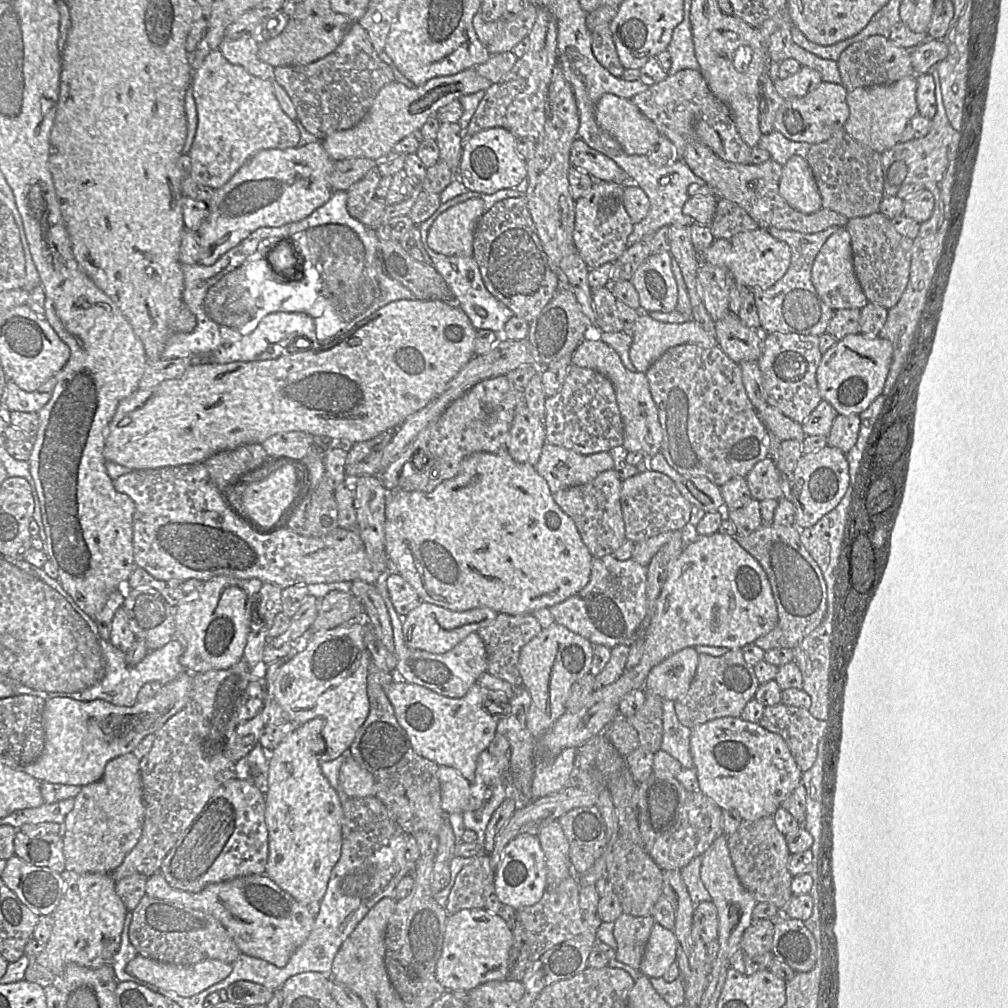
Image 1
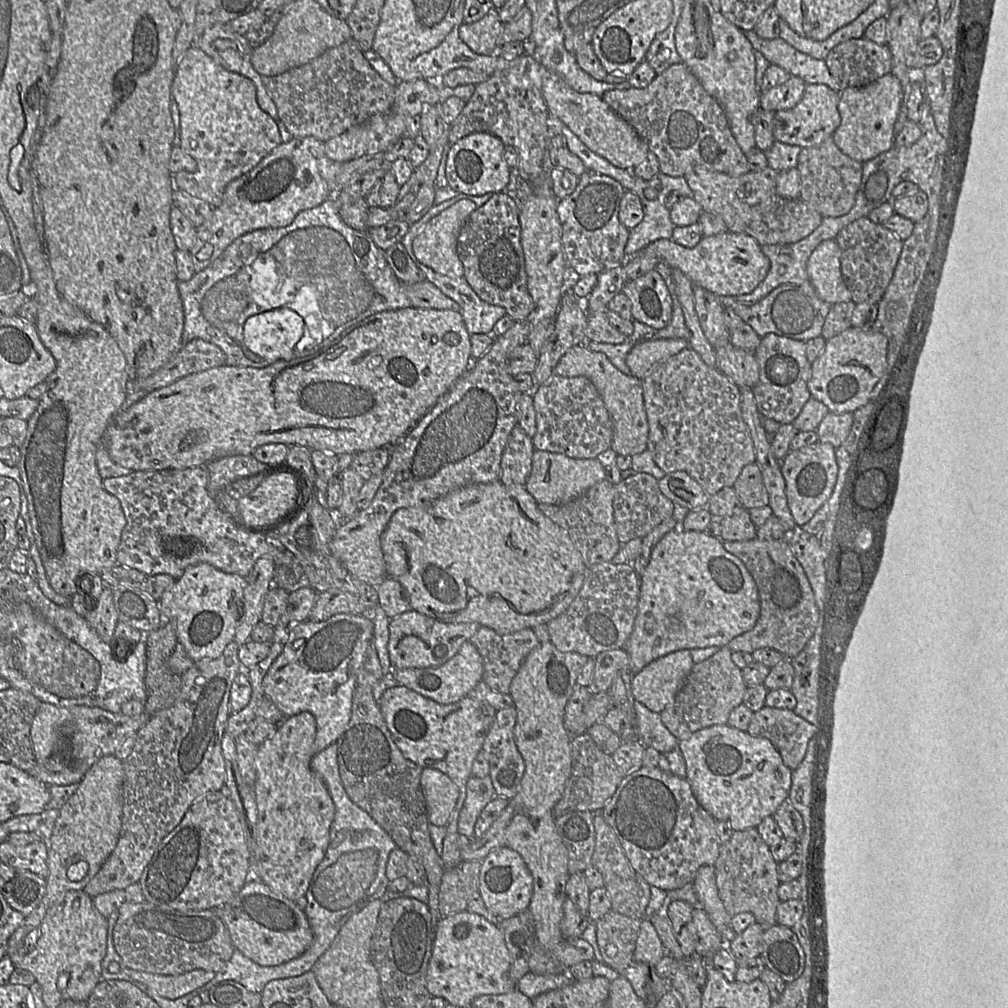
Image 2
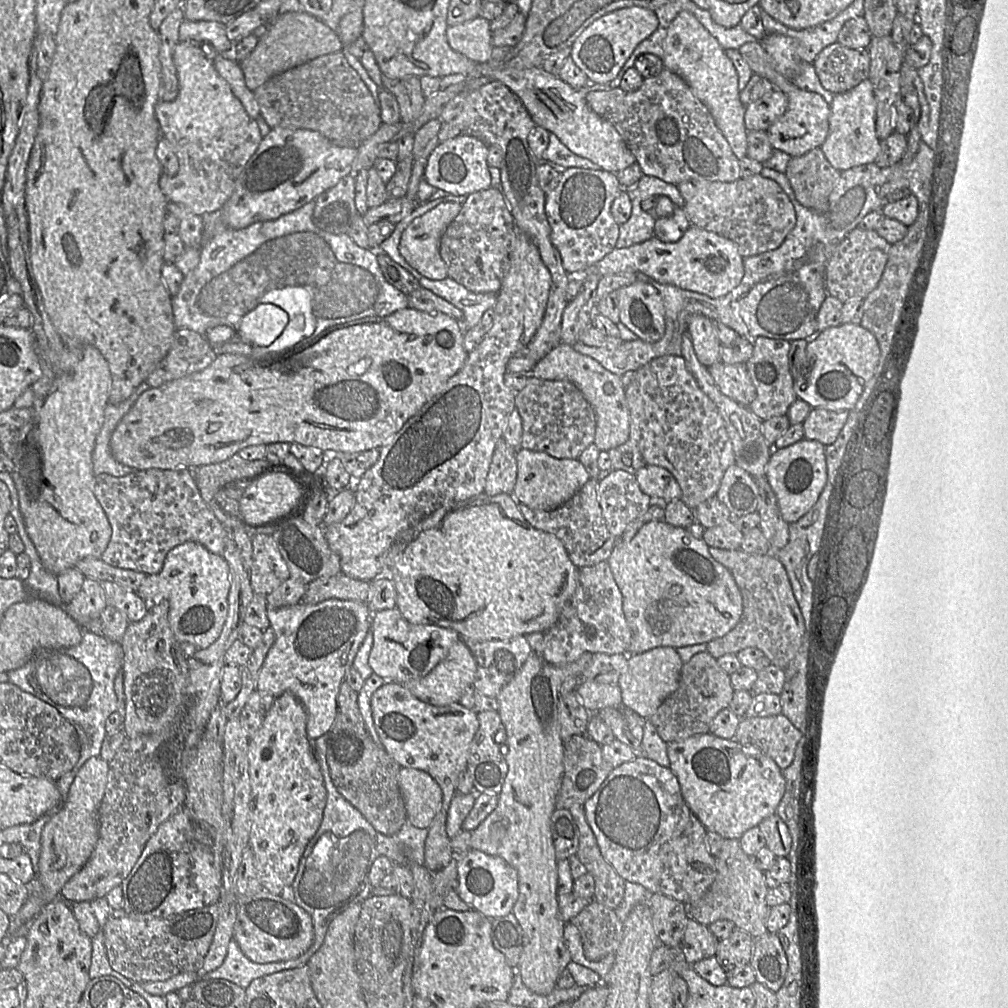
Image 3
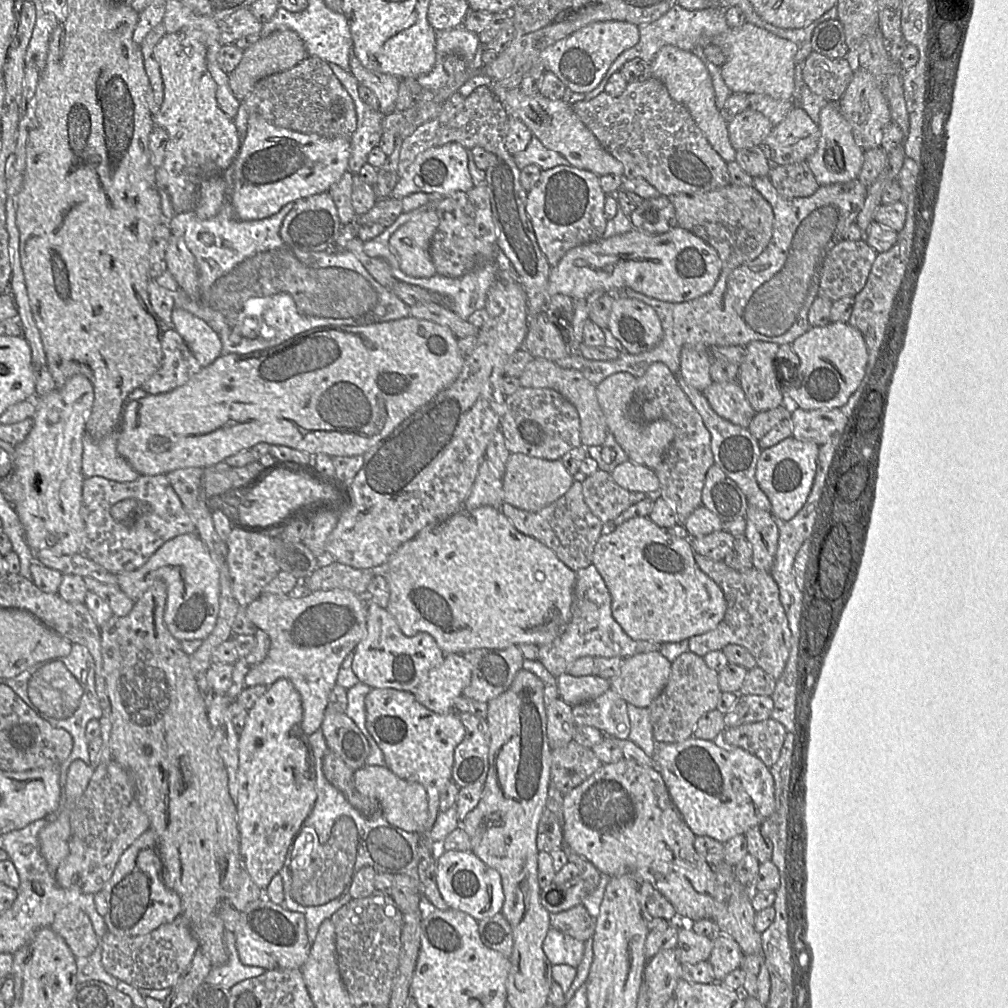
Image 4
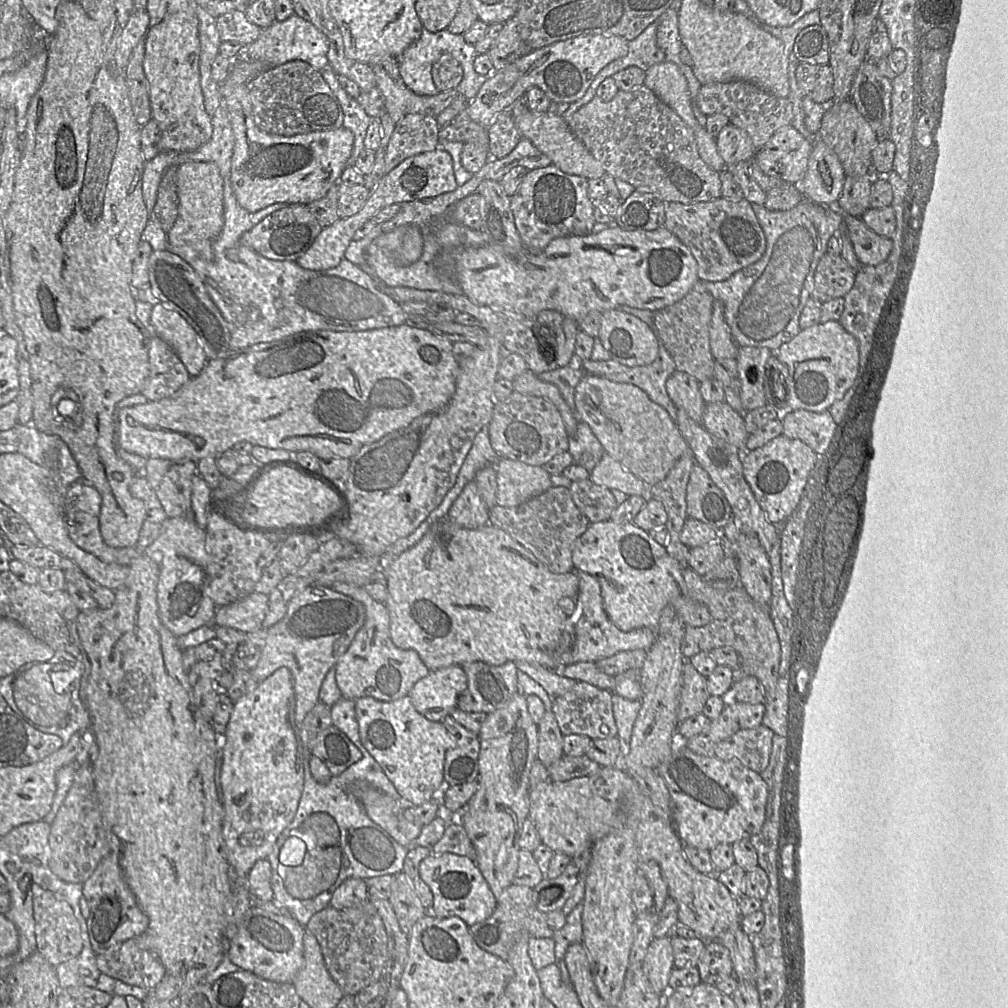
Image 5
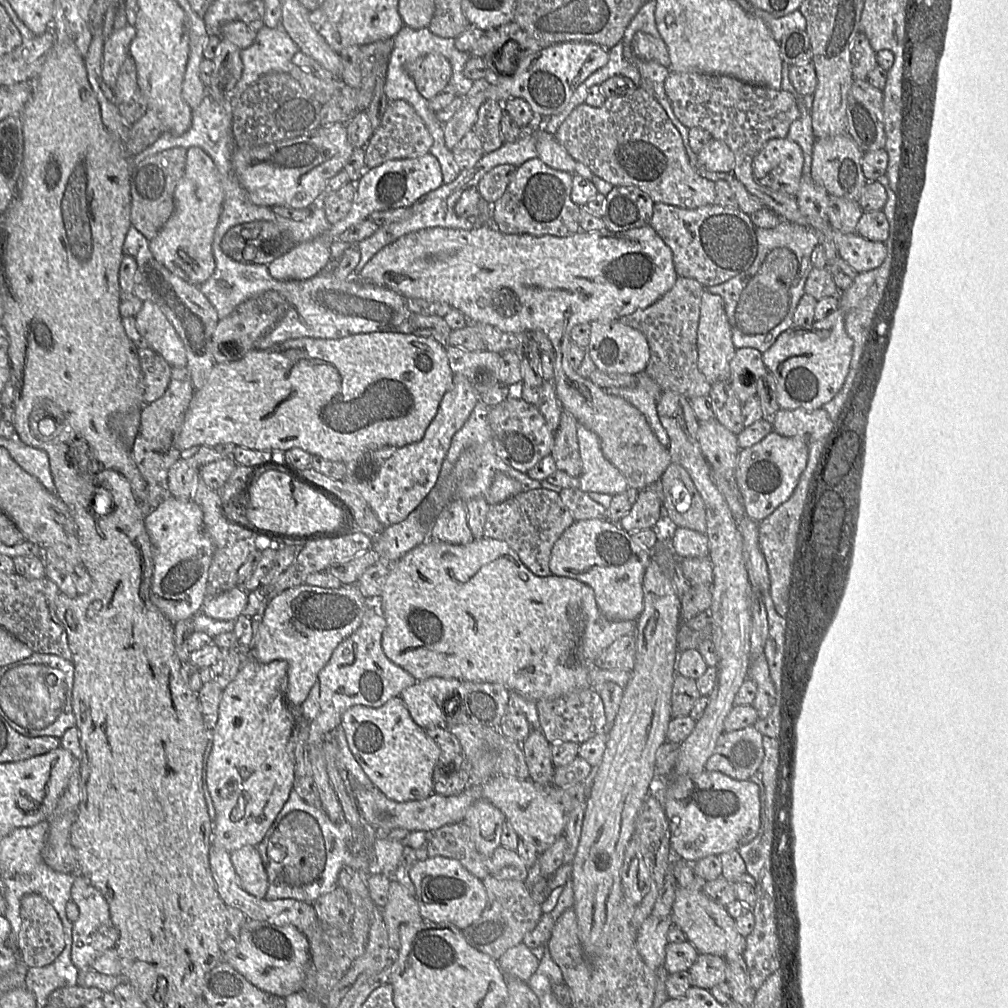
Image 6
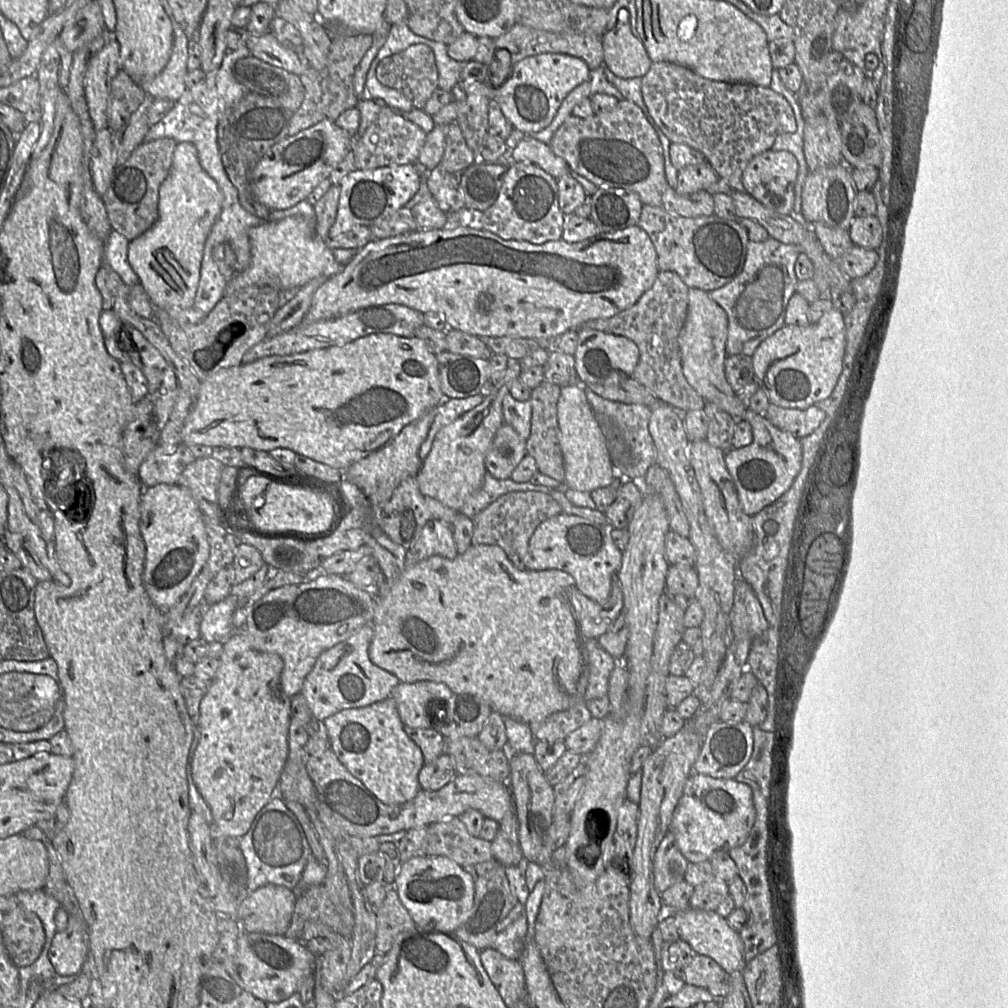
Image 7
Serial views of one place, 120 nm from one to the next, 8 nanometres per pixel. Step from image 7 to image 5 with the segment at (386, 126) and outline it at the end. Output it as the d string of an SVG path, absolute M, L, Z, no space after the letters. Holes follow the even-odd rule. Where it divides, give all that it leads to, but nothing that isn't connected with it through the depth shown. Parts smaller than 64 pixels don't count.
M413 113L401 118L395 125L385 151L385 173L407 158L436 150L439 131L436 117Z

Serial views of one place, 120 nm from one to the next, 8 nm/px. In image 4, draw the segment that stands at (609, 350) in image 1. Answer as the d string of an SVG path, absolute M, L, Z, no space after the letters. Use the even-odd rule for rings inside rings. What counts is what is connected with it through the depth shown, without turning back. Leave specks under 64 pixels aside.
M535 358L519 377L522 388L548 388L560 393L577 410L580 419L580 438L583 446L602 446L608 432L605 416L596 396L596 386L581 372L559 367L554 361Z

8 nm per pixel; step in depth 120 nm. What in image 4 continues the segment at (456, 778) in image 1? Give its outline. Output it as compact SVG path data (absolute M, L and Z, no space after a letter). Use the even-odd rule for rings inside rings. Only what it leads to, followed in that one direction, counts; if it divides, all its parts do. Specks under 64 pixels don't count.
M364 766L354 773L354 785L362 795L379 801L382 817L390 824L406 832L424 833L429 805L427 791L422 784L399 778L388 767Z

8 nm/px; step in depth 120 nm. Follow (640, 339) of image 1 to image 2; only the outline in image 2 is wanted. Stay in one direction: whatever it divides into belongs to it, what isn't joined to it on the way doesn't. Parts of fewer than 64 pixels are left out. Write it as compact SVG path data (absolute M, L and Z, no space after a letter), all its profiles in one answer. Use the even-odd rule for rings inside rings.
M684 338L643 340L635 345L626 356L630 375L642 379L659 361L687 347L689 343Z

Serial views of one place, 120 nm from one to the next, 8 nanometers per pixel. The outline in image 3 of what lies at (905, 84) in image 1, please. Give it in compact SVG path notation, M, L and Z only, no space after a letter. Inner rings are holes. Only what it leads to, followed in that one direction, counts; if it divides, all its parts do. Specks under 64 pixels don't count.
M864 80L846 92L834 95L830 103L829 132L820 146L833 168L842 172L876 160L881 147L875 123L876 101L873 85L869 80Z

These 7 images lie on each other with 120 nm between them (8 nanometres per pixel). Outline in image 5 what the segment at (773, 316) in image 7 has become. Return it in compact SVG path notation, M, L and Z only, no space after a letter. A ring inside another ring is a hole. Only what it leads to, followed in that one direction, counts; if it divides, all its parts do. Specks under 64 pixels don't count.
M809 200L787 211L769 211L764 205L754 206L754 211L766 237L763 256L725 281L705 281L704 284L713 299L723 303L724 317L738 347L754 346L777 350L801 330L799 318L812 296L817 265L826 254L829 239L843 231L843 214L835 206L825 206Z

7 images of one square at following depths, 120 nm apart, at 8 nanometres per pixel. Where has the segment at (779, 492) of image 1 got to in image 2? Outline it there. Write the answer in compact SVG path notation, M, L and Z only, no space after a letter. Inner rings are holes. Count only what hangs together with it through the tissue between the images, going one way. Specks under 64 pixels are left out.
M756 463L746 465L732 486L743 508L747 510L769 504L769 494L764 486L760 467Z

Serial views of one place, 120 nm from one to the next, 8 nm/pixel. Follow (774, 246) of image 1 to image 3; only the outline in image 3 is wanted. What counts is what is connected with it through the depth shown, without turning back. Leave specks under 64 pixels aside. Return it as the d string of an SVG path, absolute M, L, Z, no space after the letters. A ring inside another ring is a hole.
M690 226L675 243L662 242L652 237L628 248L615 248L601 261L587 269L582 279L591 275L603 277L623 272L637 272L651 282L672 285L718 299L740 284L744 275L743 263L744 258L739 254L738 247L733 241L696 226Z

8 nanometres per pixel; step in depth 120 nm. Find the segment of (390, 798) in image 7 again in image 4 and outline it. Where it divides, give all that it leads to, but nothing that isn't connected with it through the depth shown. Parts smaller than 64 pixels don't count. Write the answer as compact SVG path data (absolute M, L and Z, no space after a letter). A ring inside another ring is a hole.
M372 689L365 699L366 727L382 750L386 764L399 778L422 784L428 795L429 817L423 834L420 834L419 856L434 857L442 852L441 843L433 843L429 832L440 814L440 796L452 781L452 767L456 747L465 737L465 727L455 711L437 714L422 704L409 691Z

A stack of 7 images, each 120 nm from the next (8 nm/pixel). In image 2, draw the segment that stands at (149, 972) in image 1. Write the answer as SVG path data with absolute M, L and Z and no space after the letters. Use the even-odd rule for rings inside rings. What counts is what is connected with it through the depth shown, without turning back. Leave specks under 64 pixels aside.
M122 963L120 966L133 980L146 985L149 989L155 990L158 995L168 999L176 999L200 989L216 974L209 970L194 969L178 975L163 975L130 969Z

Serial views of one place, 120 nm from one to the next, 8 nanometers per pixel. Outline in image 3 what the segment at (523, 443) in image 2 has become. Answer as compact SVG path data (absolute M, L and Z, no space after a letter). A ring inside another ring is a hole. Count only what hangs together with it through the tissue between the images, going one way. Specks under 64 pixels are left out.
M502 438L497 442L483 493L487 496L511 494L517 480L517 450Z

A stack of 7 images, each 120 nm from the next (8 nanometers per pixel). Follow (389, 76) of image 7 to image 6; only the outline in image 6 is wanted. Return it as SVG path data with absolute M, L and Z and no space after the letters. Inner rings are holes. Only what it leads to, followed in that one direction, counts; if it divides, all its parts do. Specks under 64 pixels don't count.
M438 53L405 62L404 70L414 81L418 92L428 101L448 85L452 75L450 62Z

